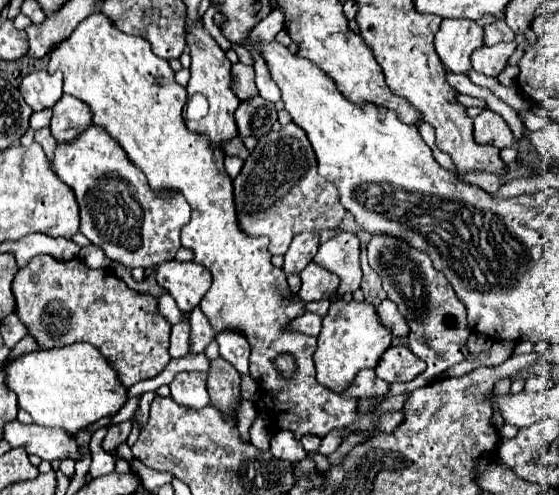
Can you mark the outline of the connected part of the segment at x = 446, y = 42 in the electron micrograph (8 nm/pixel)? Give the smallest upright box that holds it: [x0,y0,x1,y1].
[435,19,483,75]

